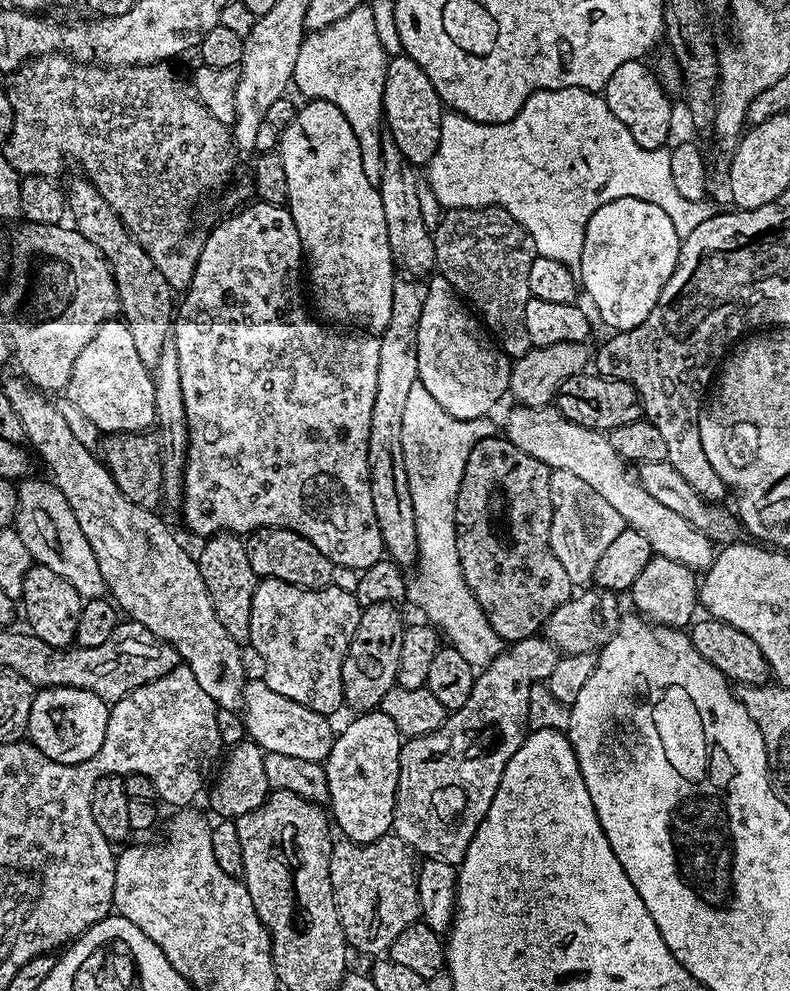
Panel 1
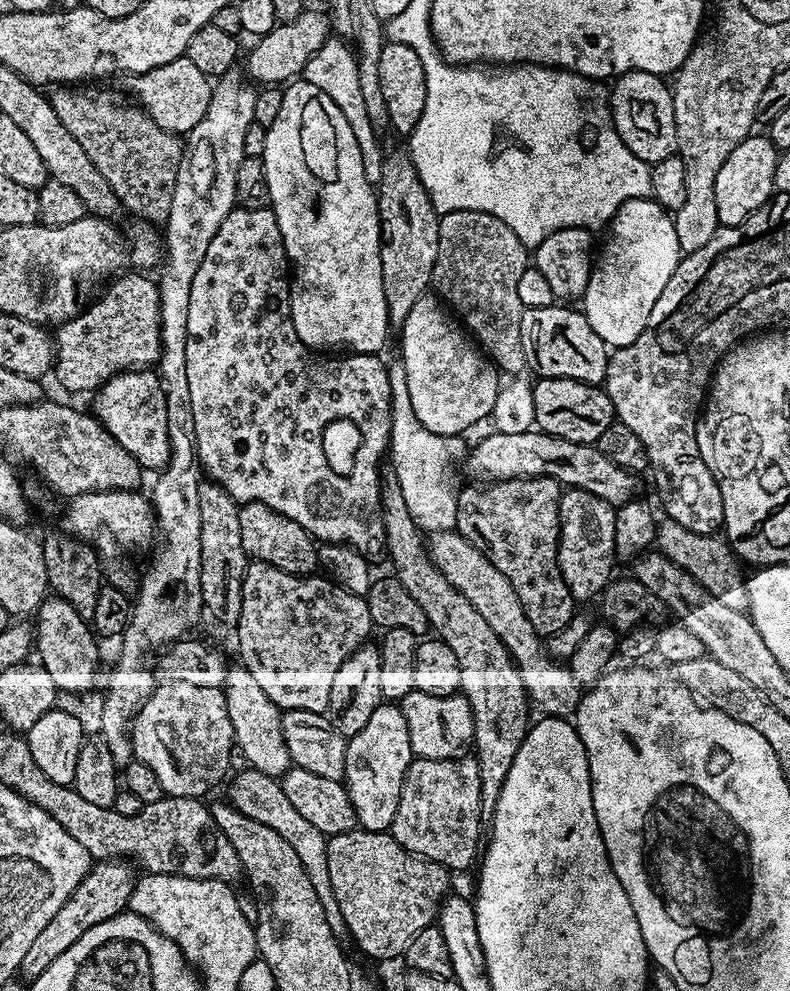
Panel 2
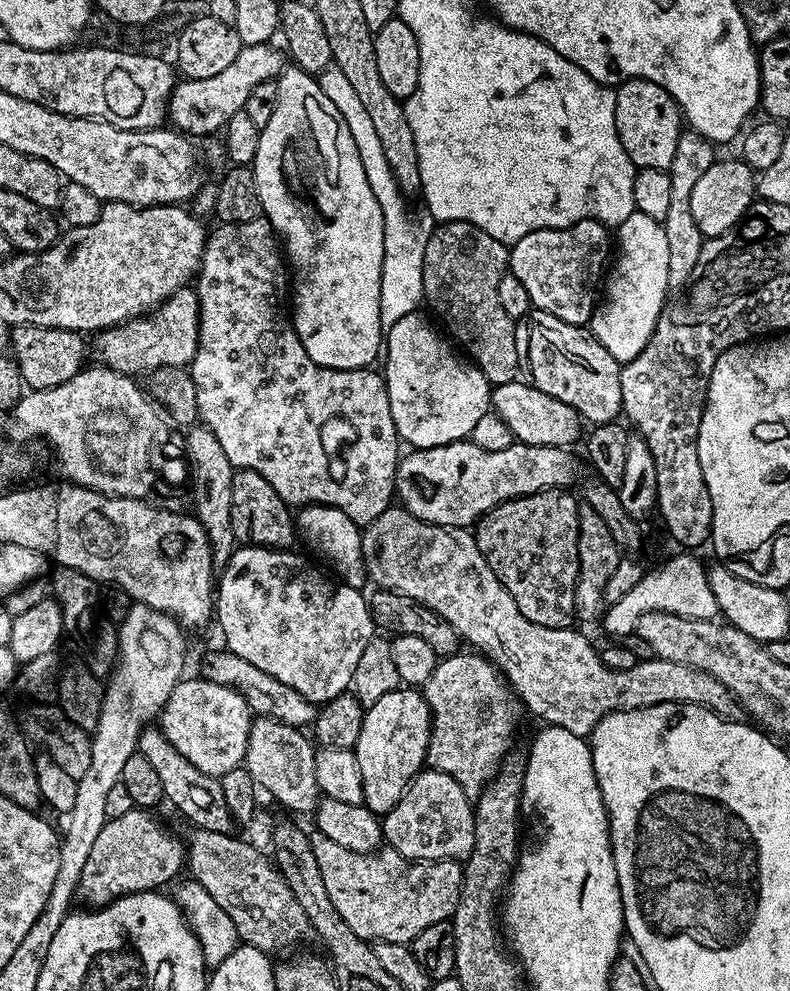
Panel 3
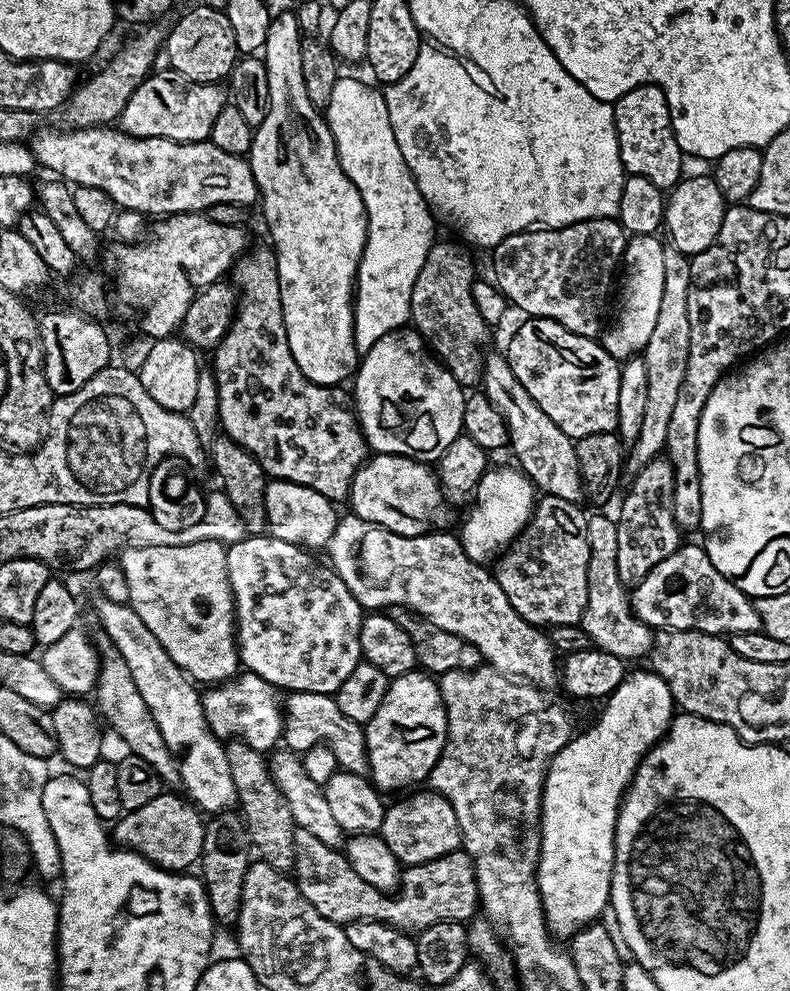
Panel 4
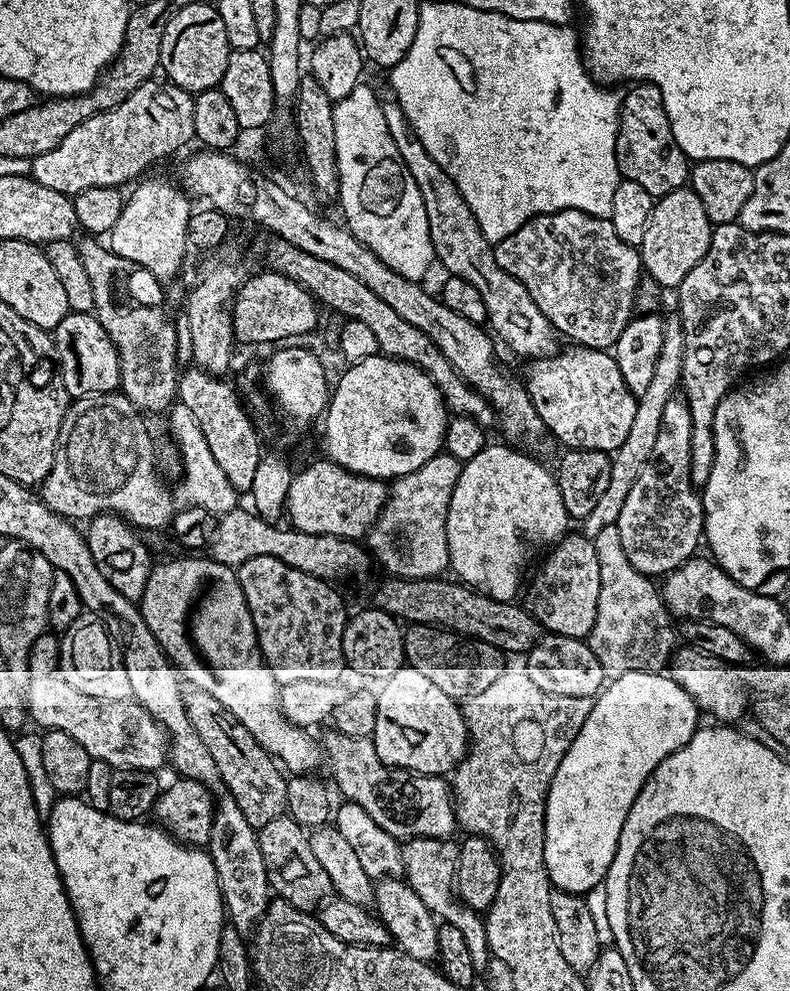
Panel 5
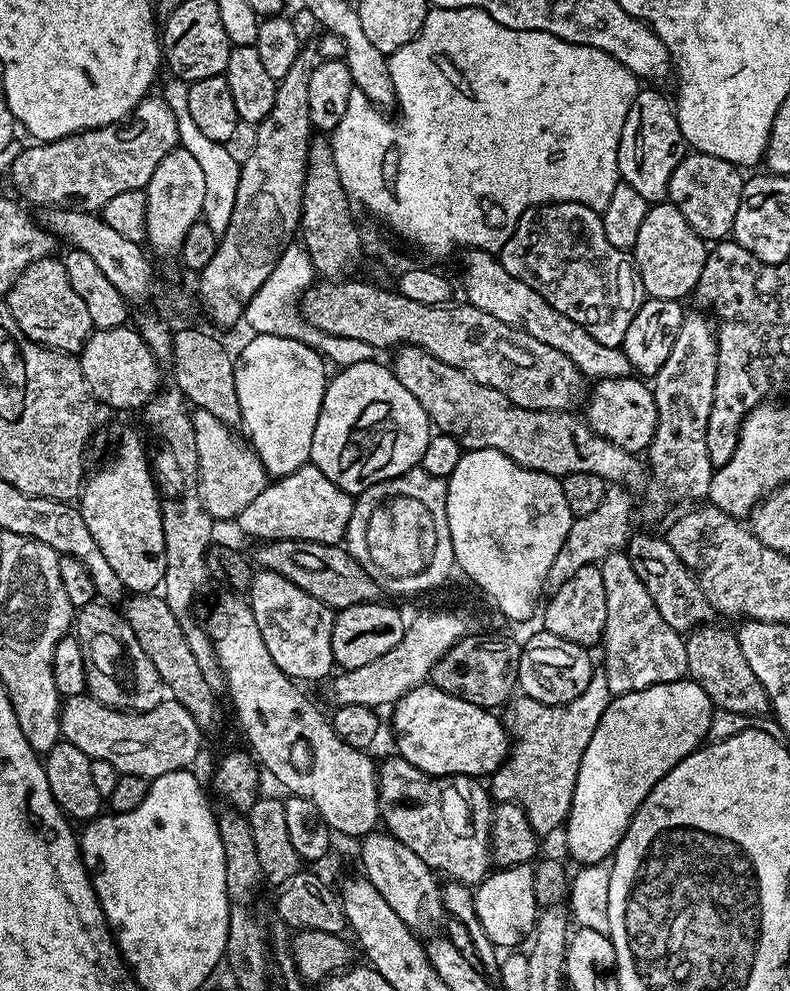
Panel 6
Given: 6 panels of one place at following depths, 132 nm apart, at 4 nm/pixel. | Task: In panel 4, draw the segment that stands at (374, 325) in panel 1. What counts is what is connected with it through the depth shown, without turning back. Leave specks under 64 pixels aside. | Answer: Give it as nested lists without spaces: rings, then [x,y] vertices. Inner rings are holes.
[[[289,10],[289,12],[282,13],[281,16],[277,15],[270,22],[270,31],[266,33],[266,42],[262,49],[266,78],[270,78],[270,106],[266,110],[266,118],[262,118],[260,125],[253,131],[252,150],[246,159],[254,174],[259,207],[264,207],[264,220],[268,223],[269,234],[272,235],[270,244],[276,253],[282,314],[286,322],[286,338],[290,342],[290,354],[294,354],[294,362],[298,362],[298,370],[302,370],[302,374],[306,374],[306,378],[310,378],[310,382],[340,386],[345,383],[343,380],[351,381],[353,379],[362,359],[362,354],[354,342],[354,318],[356,317],[354,297],[356,294],[356,271],[360,266],[360,259],[364,253],[366,238],[368,237],[368,215],[366,214],[366,206],[362,202],[362,194],[358,194],[358,186],[354,186],[354,182],[350,182],[350,178],[346,176],[346,170],[342,170],[342,162],[338,158],[338,150],[327,119],[322,115],[321,109],[316,108],[314,102],[310,102],[310,94],[306,94],[306,82],[302,78],[302,50],[304,45],[305,41],[302,39],[302,31],[295,11]]]

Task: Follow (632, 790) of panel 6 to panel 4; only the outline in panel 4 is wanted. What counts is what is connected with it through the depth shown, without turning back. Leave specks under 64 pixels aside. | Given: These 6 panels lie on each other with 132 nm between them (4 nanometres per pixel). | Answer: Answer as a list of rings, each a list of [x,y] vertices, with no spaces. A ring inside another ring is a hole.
[[[651,670],[636,672],[633,676],[631,673],[612,691],[611,696],[607,697],[603,704],[604,709],[601,710],[600,717],[593,722],[592,728],[586,729],[581,736],[580,733],[573,735],[567,746],[550,762],[548,773],[544,779],[544,793],[540,799],[540,861],[536,867],[536,877],[538,878],[538,890],[544,907],[544,917],[548,923],[548,931],[556,938],[561,938],[560,936],[564,936],[564,938],[572,937],[579,928],[584,928],[587,924],[599,921],[604,915],[605,908],[609,907],[612,895],[612,871],[616,861],[616,813],[620,810],[620,802],[624,799],[624,793],[628,791],[628,786],[632,782],[632,775],[636,773],[637,766],[640,765],[641,760],[644,759],[653,744],[656,744],[668,733],[668,727],[672,725],[674,715],[674,701],[670,686],[666,686],[666,682],[662,677],[657,676]]]

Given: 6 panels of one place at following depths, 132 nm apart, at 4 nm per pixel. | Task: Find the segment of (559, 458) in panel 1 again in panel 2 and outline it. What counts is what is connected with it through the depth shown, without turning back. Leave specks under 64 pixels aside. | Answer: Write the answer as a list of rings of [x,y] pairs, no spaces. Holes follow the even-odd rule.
[[[664,518],[659,521],[656,529],[655,547],[666,558],[670,558],[670,562],[682,566],[686,574],[690,574],[701,586],[710,590],[714,598],[720,599],[733,610],[745,611],[748,606],[748,585],[745,573],[740,573],[741,565],[731,547],[723,539],[720,539],[721,541],[716,539],[720,538],[715,535],[694,534],[694,530],[686,530],[686,526],[680,526],[678,522]]]

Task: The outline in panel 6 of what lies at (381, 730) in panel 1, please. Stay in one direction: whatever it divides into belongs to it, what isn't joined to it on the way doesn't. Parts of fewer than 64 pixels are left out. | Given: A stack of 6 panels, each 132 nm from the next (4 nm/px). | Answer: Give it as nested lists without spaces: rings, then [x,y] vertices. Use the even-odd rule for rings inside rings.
[[[425,682],[397,700],[392,712],[395,751],[406,762],[431,776],[488,778],[508,757],[510,737],[495,711],[474,706]]]

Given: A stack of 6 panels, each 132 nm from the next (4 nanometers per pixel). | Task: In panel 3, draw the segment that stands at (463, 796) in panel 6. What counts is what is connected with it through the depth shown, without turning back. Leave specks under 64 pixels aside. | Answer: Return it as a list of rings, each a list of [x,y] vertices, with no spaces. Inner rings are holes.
[[[227,650],[219,651],[205,654],[199,672],[203,679],[218,682],[218,686],[226,686],[230,690],[242,694],[242,698],[246,698],[248,707],[256,716],[269,716],[278,722],[301,730],[307,729],[315,721],[317,705],[302,698],[302,694],[298,694],[298,690],[290,690],[290,686],[286,686],[286,682],[278,682],[278,678],[266,674],[266,670],[258,670],[258,666],[246,662],[246,658],[238,658],[238,654]]]

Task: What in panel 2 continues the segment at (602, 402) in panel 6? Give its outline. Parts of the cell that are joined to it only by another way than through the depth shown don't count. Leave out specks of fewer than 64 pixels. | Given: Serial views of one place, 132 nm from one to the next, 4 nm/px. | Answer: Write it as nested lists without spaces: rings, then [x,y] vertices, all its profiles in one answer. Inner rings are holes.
[[[556,302],[545,308],[525,308],[522,314],[524,348],[531,363],[536,363],[541,377],[603,385],[610,349],[602,338],[598,338],[598,334],[594,334],[594,326],[590,326],[583,311],[576,309],[575,312],[572,308],[575,307],[561,306]]]

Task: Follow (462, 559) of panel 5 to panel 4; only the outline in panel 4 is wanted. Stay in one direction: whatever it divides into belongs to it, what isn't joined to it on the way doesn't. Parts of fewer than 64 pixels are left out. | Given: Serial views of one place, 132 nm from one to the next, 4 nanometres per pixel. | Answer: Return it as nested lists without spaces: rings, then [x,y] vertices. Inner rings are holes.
[[[489,467],[482,479],[476,484],[471,497],[472,509],[464,516],[458,535],[460,544],[475,564],[487,565],[488,560],[495,561],[504,549],[523,532],[532,516],[532,510],[538,499],[538,489],[519,467]]]

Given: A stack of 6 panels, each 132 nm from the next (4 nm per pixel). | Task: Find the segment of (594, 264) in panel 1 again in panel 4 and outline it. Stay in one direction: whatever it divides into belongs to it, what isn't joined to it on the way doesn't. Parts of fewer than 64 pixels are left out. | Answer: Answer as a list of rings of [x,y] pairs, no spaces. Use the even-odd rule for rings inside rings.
[[[659,235],[628,236],[628,245],[624,247],[622,261],[622,280],[624,289],[620,292],[620,309],[616,312],[616,321],[612,329],[605,331],[602,343],[605,350],[621,362],[643,353],[646,342],[650,342],[650,333],[658,319],[658,309],[662,302],[662,281],[666,258],[666,244]]]

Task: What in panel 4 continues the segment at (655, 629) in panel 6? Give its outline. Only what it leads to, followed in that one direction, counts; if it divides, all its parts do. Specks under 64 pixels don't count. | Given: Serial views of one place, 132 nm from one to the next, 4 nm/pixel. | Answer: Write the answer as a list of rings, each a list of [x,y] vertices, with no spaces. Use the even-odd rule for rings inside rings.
[[[588,516],[586,538],[590,538],[590,570],[586,590],[586,610],[580,627],[602,652],[614,654],[625,662],[640,660],[649,655],[654,639],[653,629],[632,613],[629,589],[618,578],[618,530],[616,520],[608,516]]]

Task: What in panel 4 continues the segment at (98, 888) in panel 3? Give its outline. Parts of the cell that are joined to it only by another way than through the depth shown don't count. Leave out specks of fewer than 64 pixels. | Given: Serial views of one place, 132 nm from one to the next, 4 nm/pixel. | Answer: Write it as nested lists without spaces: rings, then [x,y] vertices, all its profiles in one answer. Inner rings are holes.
[[[165,790],[160,793],[158,798],[154,798],[154,802],[149,802],[146,806],[142,806],[133,812],[125,812],[119,820],[115,821],[110,836],[119,847],[137,852],[142,858],[158,865],[159,868],[165,868],[167,872],[184,872],[191,869],[188,868],[191,864],[196,866],[200,863],[206,820],[200,809],[190,799],[183,795],[181,797],[175,796],[172,792],[175,791]]]

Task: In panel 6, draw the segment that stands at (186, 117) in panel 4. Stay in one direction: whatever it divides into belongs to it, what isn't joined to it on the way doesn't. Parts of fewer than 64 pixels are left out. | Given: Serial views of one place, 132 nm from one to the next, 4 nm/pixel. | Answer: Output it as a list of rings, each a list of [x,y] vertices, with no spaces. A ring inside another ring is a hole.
[[[149,94],[121,124],[107,124],[61,140],[36,142],[31,145],[33,148],[25,147],[12,163],[12,184],[29,200],[29,205],[78,208],[96,214],[114,194],[144,190],[155,167],[179,142],[178,122],[170,106],[166,106],[163,95]]]

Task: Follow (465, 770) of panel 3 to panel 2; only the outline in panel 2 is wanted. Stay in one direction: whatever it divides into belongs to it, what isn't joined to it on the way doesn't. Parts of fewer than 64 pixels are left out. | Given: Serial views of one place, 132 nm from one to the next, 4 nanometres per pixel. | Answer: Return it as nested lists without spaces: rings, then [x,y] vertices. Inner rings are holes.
[[[413,690],[399,700],[398,707],[402,710],[402,718],[406,718],[406,730],[410,730],[410,746],[413,757],[422,760],[455,760],[467,749],[464,748],[467,744],[469,747],[473,743],[476,723],[472,721],[470,702],[462,694],[435,696],[429,692]]]

